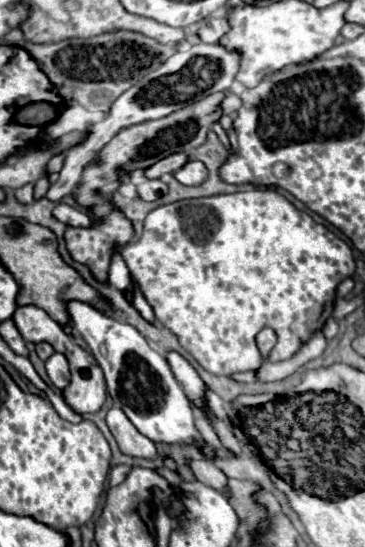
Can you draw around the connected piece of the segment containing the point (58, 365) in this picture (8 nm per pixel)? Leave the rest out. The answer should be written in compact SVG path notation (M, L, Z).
M54 352L48 360L46 360L46 372L52 380L52 384L56 388L64 388L70 380L70 372L68 372L68 360L64 354Z

